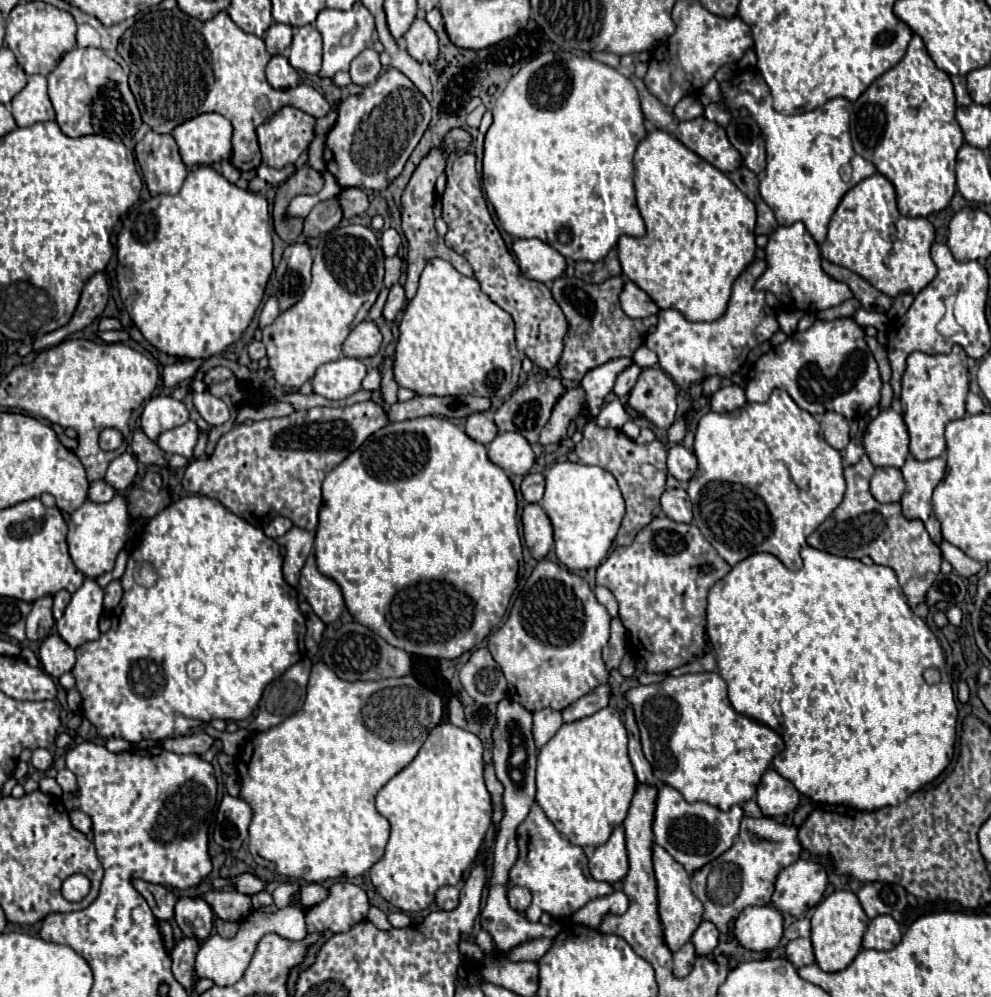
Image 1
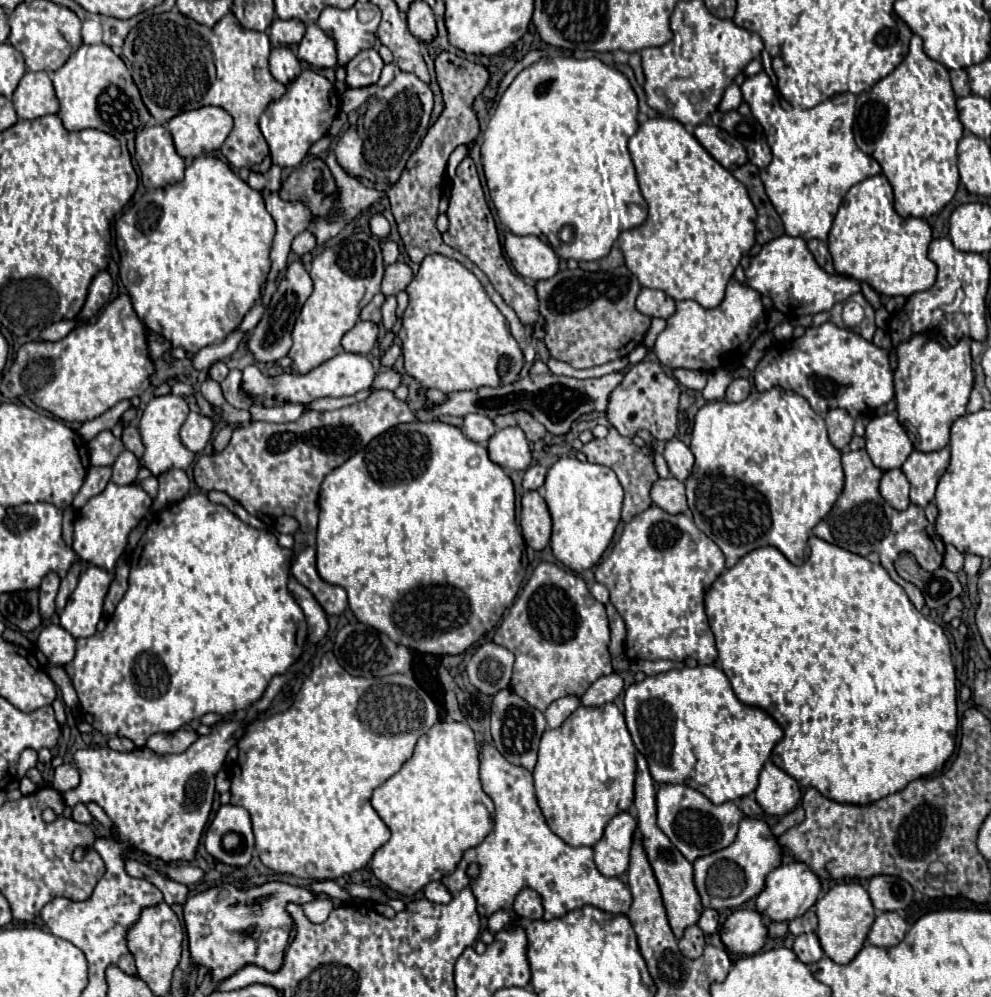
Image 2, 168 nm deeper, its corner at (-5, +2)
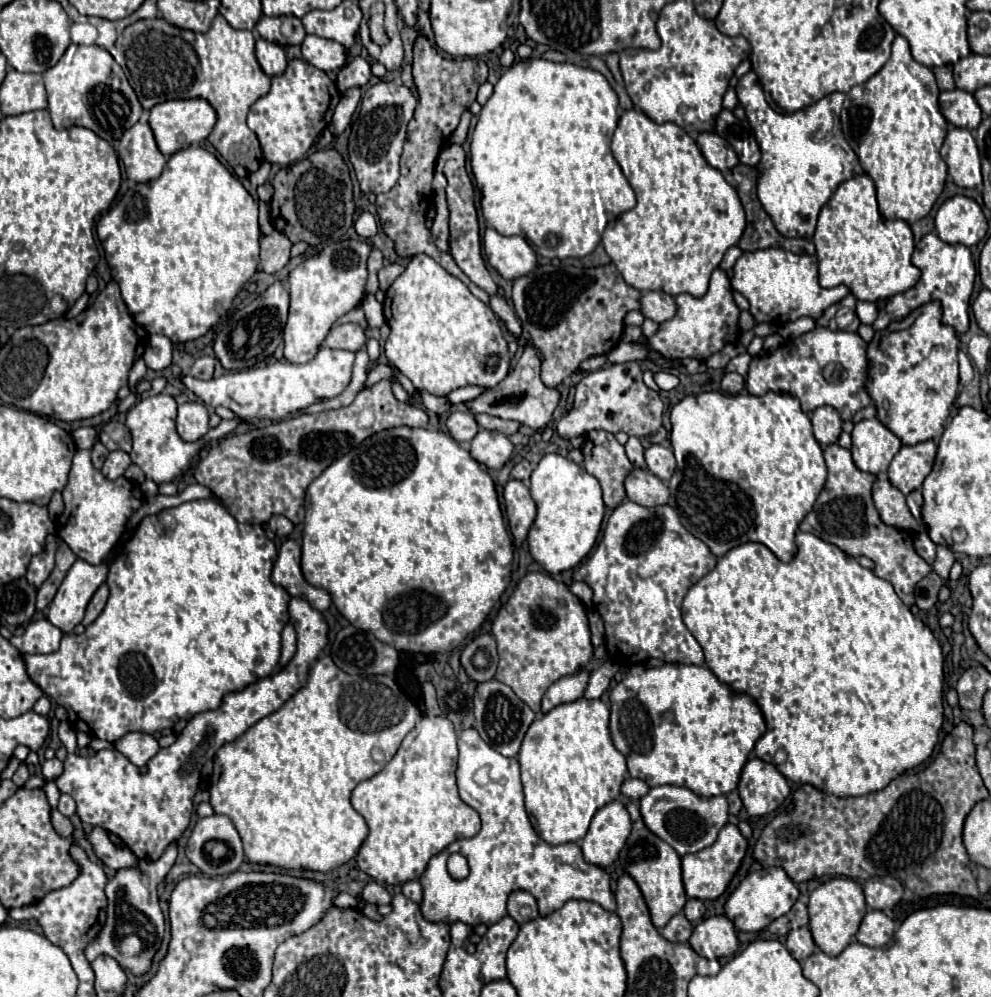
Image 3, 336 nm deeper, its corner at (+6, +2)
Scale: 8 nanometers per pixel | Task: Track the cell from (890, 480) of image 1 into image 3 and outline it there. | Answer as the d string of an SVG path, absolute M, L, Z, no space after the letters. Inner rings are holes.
M879 476L875 480L873 502L875 502L875 508L879 510L879 516L885 524L897 526L907 532L919 530L917 520L911 516L911 512L905 504L905 496L901 492L897 492L897 488L893 488L893 484L889 484L889 478Z

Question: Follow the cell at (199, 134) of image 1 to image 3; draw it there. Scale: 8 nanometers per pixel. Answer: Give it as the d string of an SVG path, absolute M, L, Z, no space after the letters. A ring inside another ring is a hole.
M201 98L169 100L163 104L157 104L149 110L149 124L153 128L157 146L165 158L173 156L173 152L177 152L177 148L189 148L191 144L203 142L211 134L215 122L217 122L217 114L215 114L213 106Z

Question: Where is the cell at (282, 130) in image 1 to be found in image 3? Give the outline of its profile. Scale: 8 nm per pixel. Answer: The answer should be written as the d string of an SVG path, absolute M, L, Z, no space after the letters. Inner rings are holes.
M291 60L281 76L273 76L269 94L261 96L251 106L247 116L247 126L257 134L265 160L279 166L289 166L301 160L315 138L327 128L329 108L333 108L337 94L335 82L329 80L323 70L303 60Z

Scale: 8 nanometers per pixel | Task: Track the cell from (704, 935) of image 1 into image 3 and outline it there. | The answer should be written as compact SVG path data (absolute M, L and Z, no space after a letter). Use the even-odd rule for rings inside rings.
M687 900L687 904L685 904L685 910L683 910L683 914L687 916L687 920L691 920L691 922L697 922L697 920L701 920L701 916L703 916L703 912L705 912L705 906L703 906L703 902L701 900Z

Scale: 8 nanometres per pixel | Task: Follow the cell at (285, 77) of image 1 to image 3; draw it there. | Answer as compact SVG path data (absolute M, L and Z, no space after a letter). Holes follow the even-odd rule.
M257 40L257 60L267 76L279 76L287 68L287 56L285 50L279 44L267 42L267 40Z

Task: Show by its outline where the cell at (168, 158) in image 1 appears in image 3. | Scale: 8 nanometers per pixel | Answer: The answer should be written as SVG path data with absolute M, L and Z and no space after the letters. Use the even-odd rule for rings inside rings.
M137 122L133 128L129 128L123 134L117 152L131 182L145 184L149 180L157 180L165 168L165 156L157 148L153 130L147 122Z

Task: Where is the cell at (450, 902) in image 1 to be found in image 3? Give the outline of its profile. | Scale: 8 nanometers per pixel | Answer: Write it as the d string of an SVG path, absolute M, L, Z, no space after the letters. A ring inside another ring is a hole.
M417 880L405 882L405 884L403 884L403 894L405 894L407 898L411 898L413 902L417 902L417 904L423 900L423 888L421 888L421 884L419 884Z

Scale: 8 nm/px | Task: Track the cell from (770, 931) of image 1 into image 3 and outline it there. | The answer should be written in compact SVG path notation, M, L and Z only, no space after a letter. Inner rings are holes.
M713 916L701 920L695 926L689 944L697 954L709 960L721 956L733 956L735 952L739 952L737 928L727 916Z

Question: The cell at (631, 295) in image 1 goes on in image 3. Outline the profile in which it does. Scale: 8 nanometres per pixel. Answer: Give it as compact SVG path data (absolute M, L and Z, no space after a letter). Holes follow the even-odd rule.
M643 292L641 294L641 314L657 324L671 320L677 312L673 296L665 292Z

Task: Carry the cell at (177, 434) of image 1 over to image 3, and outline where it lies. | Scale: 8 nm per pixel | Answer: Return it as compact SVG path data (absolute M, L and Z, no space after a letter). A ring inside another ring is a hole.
M185 402L179 406L177 434L185 442L197 442L209 432L209 414L199 402Z

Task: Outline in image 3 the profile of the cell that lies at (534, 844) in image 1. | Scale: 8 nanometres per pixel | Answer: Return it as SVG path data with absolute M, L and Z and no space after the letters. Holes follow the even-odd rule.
M475 728L463 730L459 734L459 766L457 766L457 786L459 786L459 796L463 798L463 802L467 802L471 808L475 808L481 816L481 832L473 838L461 838L455 840L453 844L449 844L441 854L433 856L429 860L429 866L425 870L425 874L419 878L421 886L423 886L423 902L421 902L421 912L427 920L431 922L463 922L467 926L477 926L477 924L495 924L497 920L501 920L507 910L507 898L511 892L515 890L525 890L529 894L535 896L537 904L539 904L539 912L543 916L549 916L551 912L555 912L557 908L561 908L567 900L589 900L589 902L597 902L601 904L605 910L615 910L617 902L615 902L615 894L609 888L609 876L605 874L603 868L587 864L583 860L581 848L575 842L569 844L559 844L559 846L551 846L545 840L539 838L539 834L533 830L529 816L525 812L523 806L523 788L521 788L521 780L519 780L519 764L515 758L511 758L511 774L503 780L503 782L489 782L485 786L477 784L473 780L473 774L479 770L479 752L493 752L493 748L489 748L481 736L477 734ZM459 852L467 858L469 862L469 876L465 880L453 880L447 872L447 858Z

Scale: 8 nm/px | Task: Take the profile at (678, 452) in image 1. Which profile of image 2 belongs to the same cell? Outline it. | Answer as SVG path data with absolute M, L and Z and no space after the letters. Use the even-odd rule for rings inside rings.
M678 438L668 440L666 448L664 448L664 458L668 462L672 476L678 478L680 482L684 482L694 466L694 456L692 456L690 448L684 442L680 442Z

